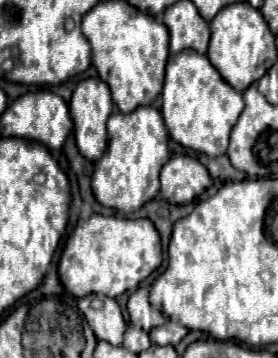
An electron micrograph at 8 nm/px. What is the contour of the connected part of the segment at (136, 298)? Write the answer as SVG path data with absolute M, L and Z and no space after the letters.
M138 288L130 300L128 300L128 314L130 314L130 324L142 330L150 330L154 326L162 326L166 318L154 310L148 302L148 288Z

